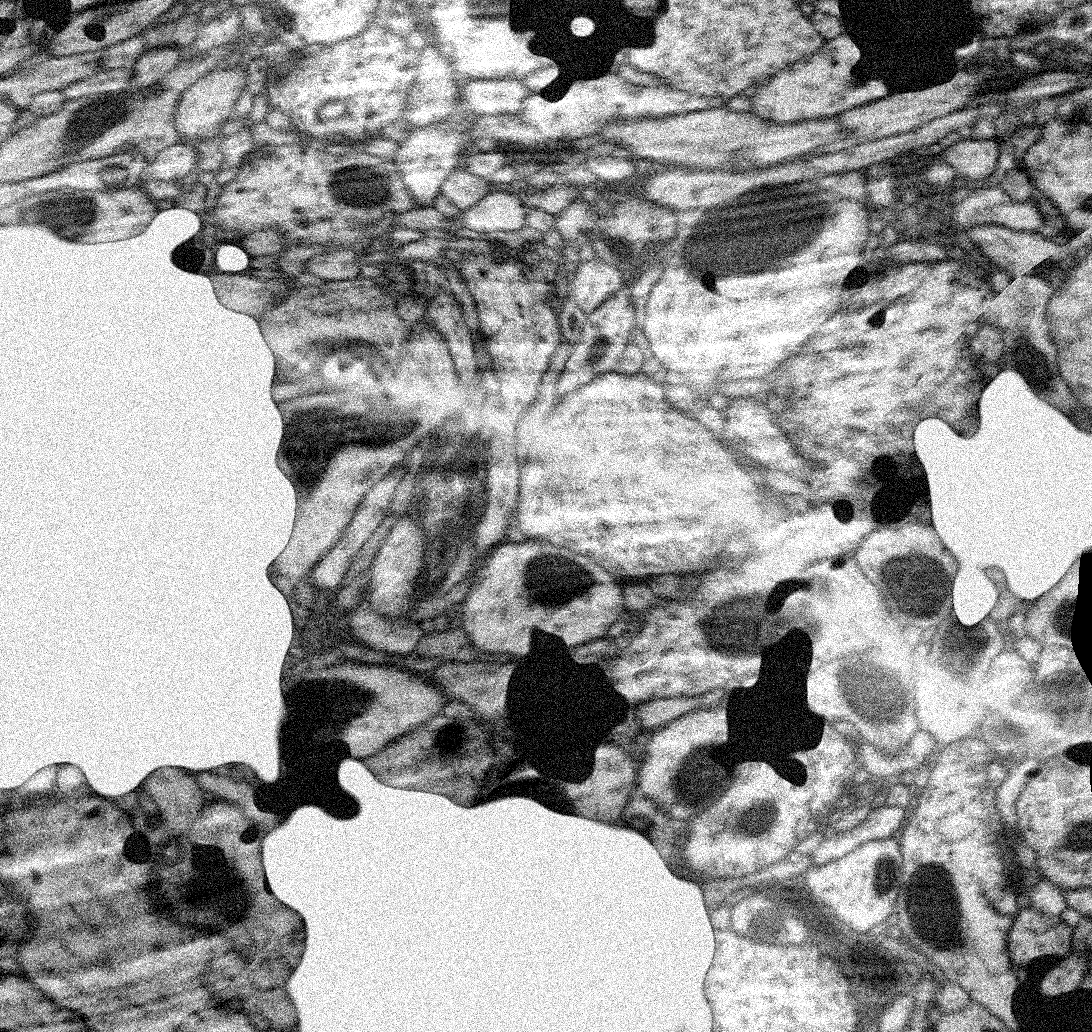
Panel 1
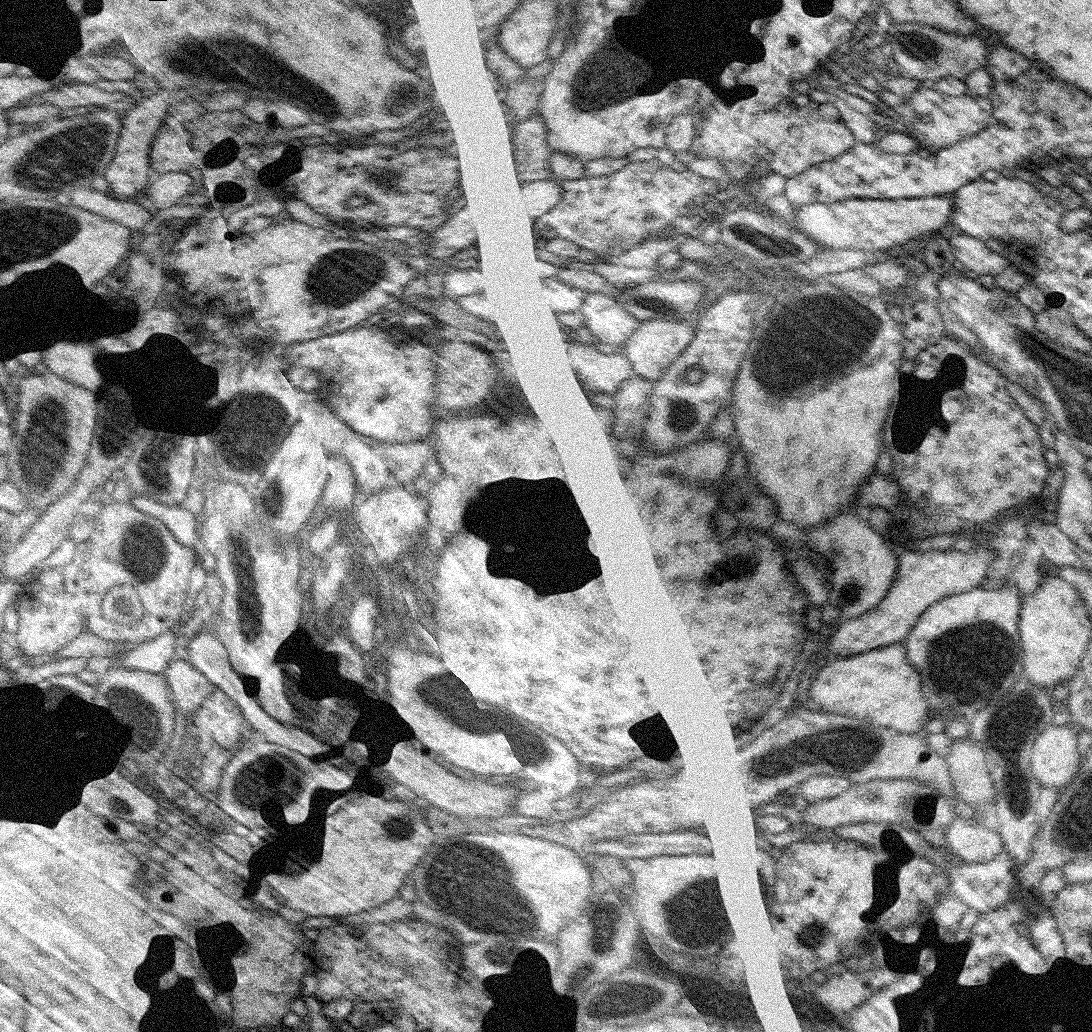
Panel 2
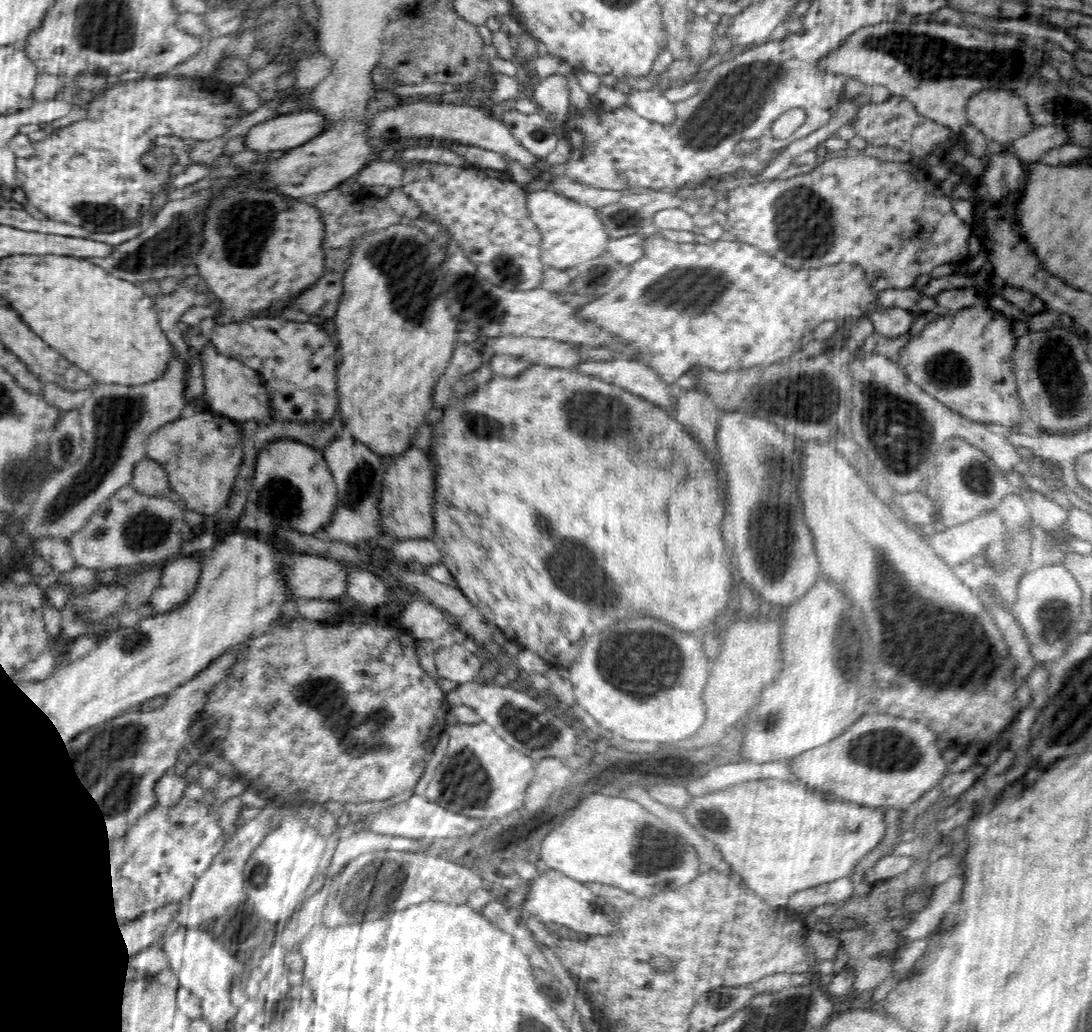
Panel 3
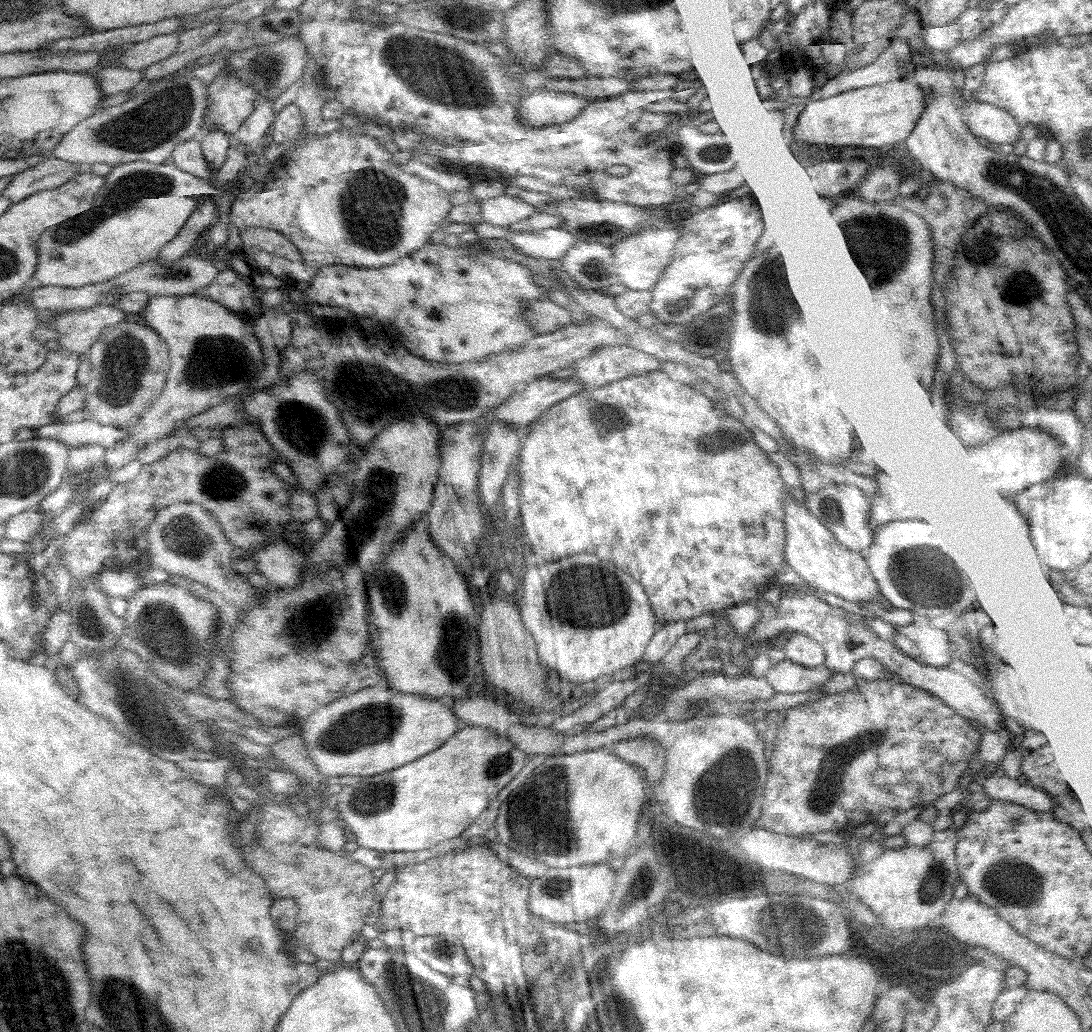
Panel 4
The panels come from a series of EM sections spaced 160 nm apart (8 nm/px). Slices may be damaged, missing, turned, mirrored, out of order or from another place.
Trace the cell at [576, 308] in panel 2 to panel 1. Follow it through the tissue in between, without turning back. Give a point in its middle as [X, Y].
[500, 212]

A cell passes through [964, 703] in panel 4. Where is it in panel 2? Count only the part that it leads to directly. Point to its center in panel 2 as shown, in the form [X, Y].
[805, 743]

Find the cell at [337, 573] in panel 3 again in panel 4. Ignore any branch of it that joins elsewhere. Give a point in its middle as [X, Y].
[920, 642]

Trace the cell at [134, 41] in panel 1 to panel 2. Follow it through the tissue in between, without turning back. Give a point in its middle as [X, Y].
[87, 69]

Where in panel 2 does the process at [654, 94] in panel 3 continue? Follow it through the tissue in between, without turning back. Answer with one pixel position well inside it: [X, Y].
[535, 197]

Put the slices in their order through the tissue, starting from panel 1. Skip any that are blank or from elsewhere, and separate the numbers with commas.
1, 2, 4, 3

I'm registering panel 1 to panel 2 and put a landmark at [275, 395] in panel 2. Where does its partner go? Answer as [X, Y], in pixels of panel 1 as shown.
[376, 345]

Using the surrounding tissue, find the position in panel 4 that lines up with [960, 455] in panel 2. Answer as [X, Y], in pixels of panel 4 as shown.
[1014, 356]

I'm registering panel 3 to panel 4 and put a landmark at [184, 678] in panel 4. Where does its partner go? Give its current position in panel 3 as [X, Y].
[1021, 685]

